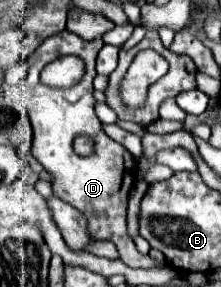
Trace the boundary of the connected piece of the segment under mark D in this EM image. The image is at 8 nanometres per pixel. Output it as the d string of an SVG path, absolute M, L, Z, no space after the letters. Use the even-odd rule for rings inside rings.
M60 31L54 37L48 37L30 57L30 71L24 81L28 85L30 103L28 103L28 115L34 129L34 143L32 143L32 155L36 157L42 167L54 175L54 195L72 207L80 209L88 217L88 231L94 239L108 239L120 249L120 259L126 265L142 265L144 269L158 267L158 263L150 255L142 255L132 237L126 231L126 205L128 195L134 187L134 175L136 175L136 159L128 149L114 139L110 139L102 131L102 123L94 113L94 97L92 97L92 79L96 77L96 55L102 49L104 41L84 41L82 37ZM62 55L76 55L84 59L86 75L80 83L74 87L54 88L40 83L40 71L50 61L62 57ZM76 135L86 135L96 143L96 151L90 157L80 157L72 149L72 141Z

